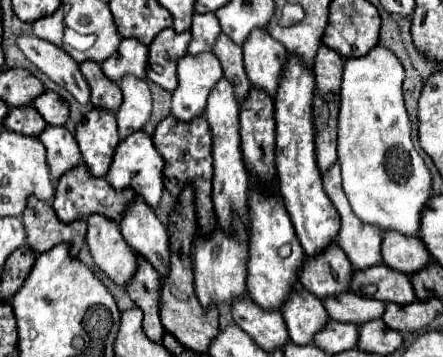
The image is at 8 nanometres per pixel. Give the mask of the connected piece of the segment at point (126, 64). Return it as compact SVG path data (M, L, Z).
M124 38L114 56L100 64L104 74L112 82L120 82L124 76L146 78L148 68L148 48L140 44L136 38Z

